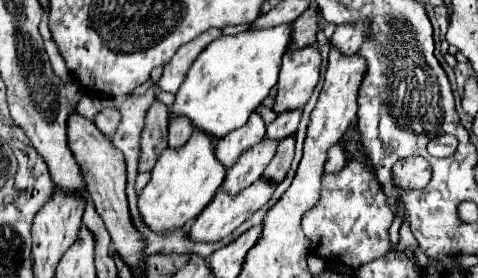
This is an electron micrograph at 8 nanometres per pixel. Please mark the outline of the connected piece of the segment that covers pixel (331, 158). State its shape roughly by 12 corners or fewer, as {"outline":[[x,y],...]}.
{"outline":[[343,144],[327,152],[325,172],[339,172],[345,164]]}

